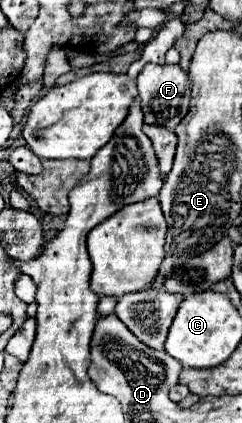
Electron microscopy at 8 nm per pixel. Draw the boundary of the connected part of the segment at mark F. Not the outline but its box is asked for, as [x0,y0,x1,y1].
[137,65,191,131]

